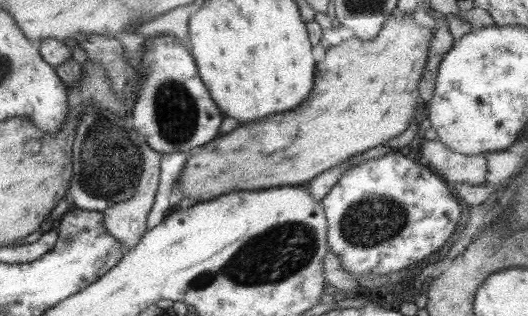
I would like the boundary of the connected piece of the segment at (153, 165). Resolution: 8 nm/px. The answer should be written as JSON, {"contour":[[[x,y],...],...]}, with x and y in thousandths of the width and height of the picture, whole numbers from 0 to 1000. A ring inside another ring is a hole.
{"contour":[[[269,446],[265,459],[265,481],[269,484],[269,538],[254,617],[250,617],[244,633],[227,636],[191,671],[191,677],[197,680],[199,728],[206,734],[212,753],[220,753],[223,769],[227,769],[239,794],[254,785],[254,775],[265,759],[265,747],[273,747],[278,728],[278,680],[290,652],[295,601],[299,601],[301,509],[305,487],[284,472],[273,446]]]}

